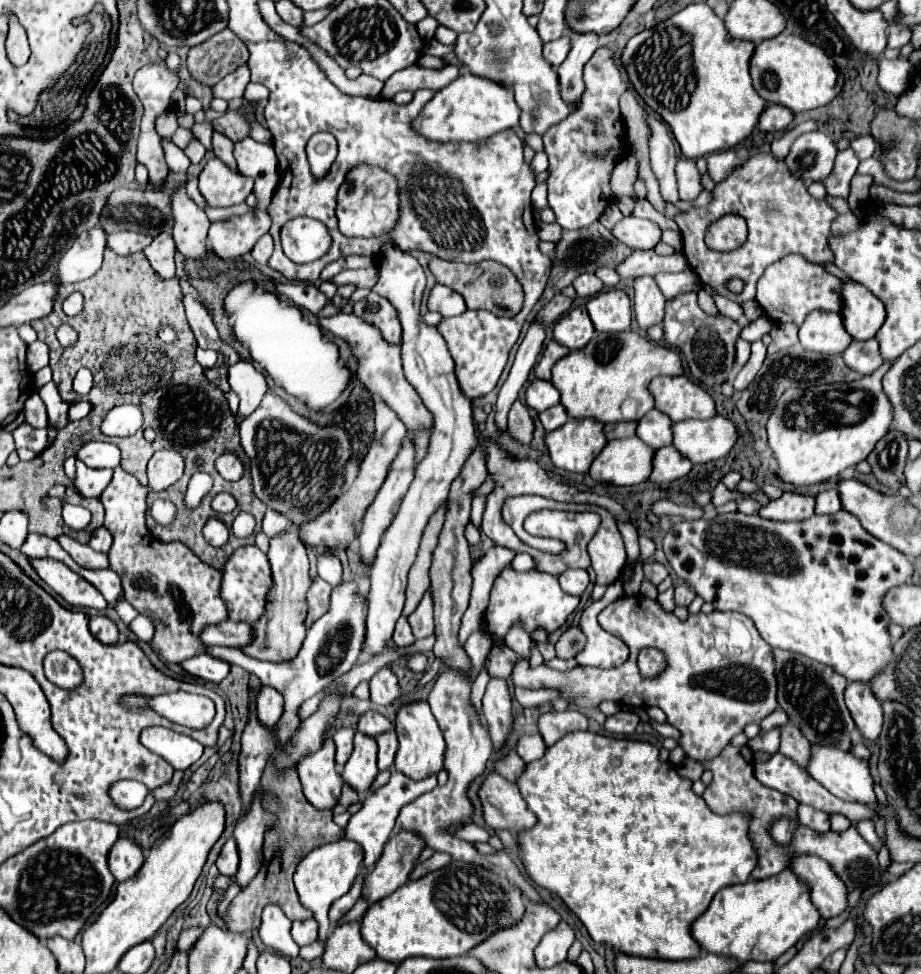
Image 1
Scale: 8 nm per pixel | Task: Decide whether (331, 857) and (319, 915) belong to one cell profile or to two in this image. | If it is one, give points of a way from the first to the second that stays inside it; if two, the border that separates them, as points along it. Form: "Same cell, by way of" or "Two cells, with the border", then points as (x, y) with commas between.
Same cell, by way of (326, 885)

